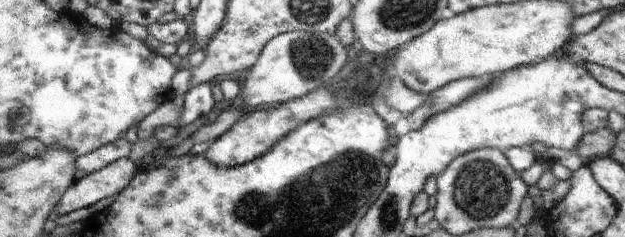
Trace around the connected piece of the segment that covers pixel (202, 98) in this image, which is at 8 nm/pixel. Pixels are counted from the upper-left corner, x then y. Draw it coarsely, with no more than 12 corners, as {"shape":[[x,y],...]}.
{"shape":[[201,83],[186,93],[181,128],[213,109],[212,86]]}

